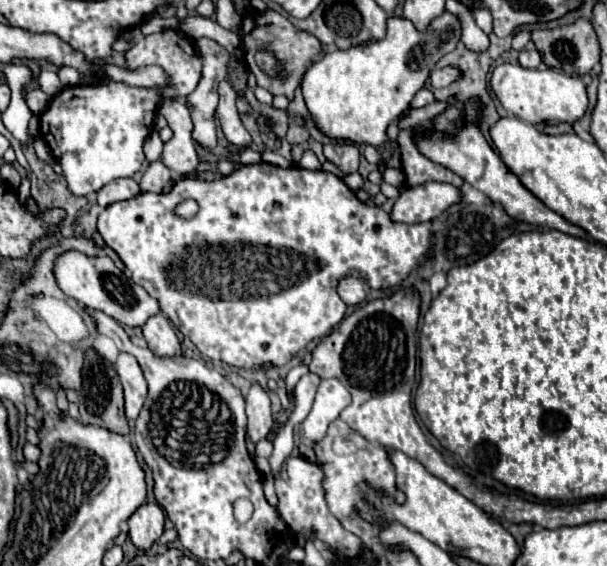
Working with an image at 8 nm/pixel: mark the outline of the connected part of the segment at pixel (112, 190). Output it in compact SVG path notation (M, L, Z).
M118 178L110 184L106 184L100 192L98 192L98 204L102 208L114 204L114 202L120 202L120 200L128 200L128 198L134 198L136 194L140 192L140 186L134 178Z

